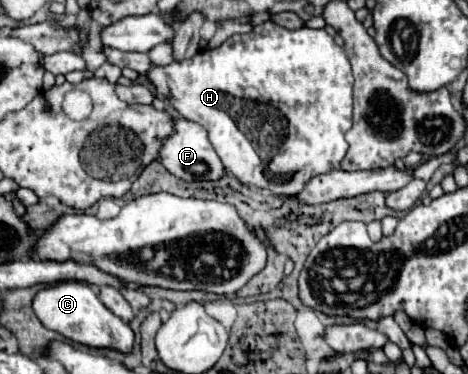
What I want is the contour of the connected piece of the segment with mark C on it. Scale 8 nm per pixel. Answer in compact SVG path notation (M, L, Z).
M61 282L37 292L33 310L45 328L59 332L73 342L89 348L111 348L123 354L133 350L135 334L129 324L115 316L85 282Z

